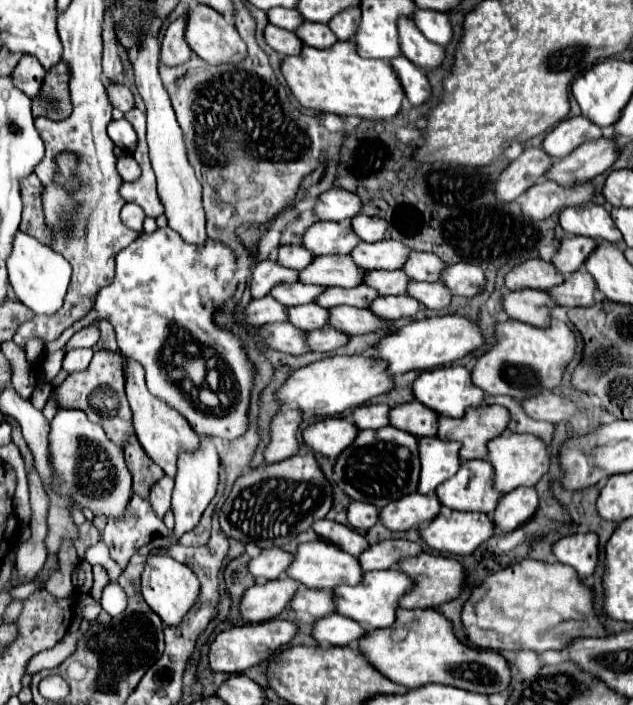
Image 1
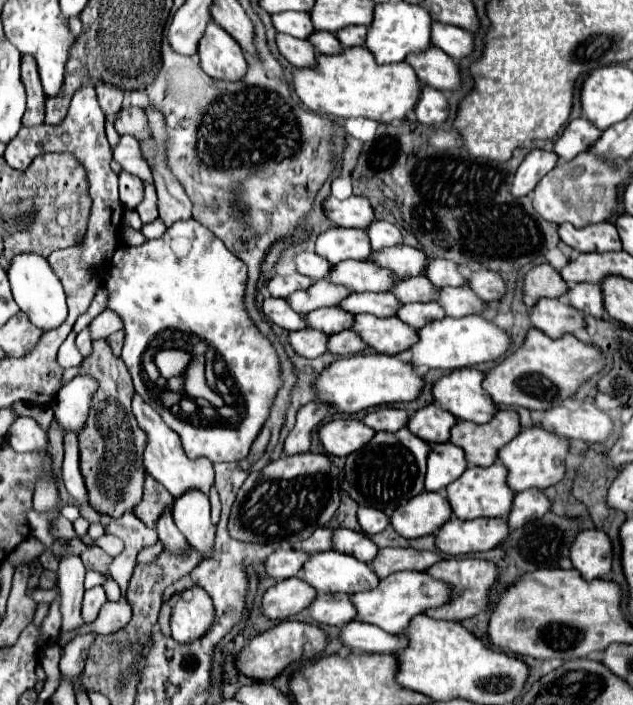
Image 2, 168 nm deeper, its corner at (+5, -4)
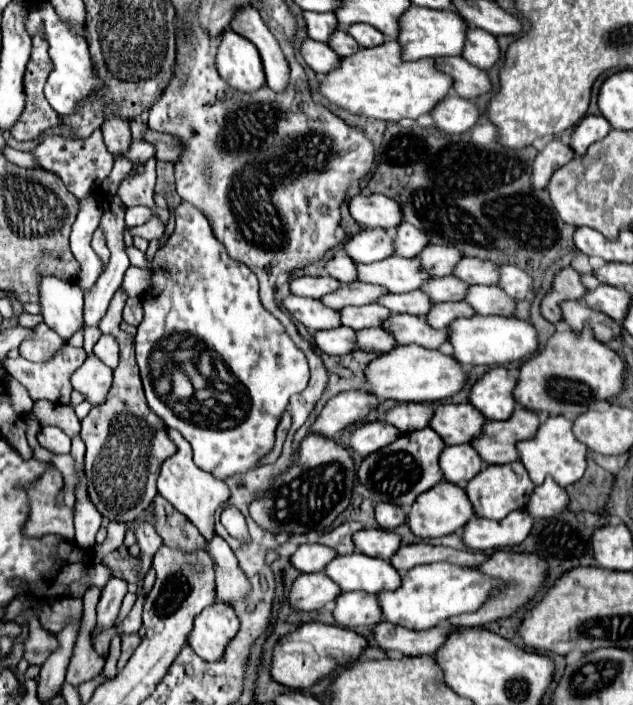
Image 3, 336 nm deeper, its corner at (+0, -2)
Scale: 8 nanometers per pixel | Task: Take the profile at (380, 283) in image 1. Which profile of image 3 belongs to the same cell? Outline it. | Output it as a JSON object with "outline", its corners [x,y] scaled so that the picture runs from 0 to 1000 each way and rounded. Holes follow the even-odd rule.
{"outline":[[[701,391],[701,394],[679,394],[667,411],[689,428],[708,428],[708,426],[733,426],[733,414],[739,411],[739,403],[720,397],[720,391]]]}

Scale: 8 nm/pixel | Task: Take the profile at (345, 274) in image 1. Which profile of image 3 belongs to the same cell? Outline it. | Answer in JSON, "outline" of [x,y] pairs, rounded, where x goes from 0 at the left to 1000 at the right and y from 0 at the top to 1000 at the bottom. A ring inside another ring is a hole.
{"outline":[[[616,363],[588,374],[566,374],[566,394],[572,400],[610,406],[622,417],[638,417],[660,411],[670,397],[679,397],[676,386],[670,386],[660,366],[635,366]]]}

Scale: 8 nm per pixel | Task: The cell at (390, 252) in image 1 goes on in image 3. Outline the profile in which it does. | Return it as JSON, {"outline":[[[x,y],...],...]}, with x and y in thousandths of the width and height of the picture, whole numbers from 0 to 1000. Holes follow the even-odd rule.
{"outline":[[[676,349],[660,363],[667,369],[667,377],[676,383],[679,391],[711,391],[714,380],[727,372],[727,357],[720,352],[701,352],[701,349]]]}

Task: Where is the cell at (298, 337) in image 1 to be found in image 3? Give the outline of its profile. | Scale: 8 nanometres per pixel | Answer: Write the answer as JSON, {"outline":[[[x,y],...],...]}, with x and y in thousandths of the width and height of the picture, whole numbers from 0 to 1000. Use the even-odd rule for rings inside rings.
{"outline":[[[531,465],[531,468],[506,468],[496,477],[502,496],[515,502],[553,502],[562,494],[562,471],[556,465]]]}

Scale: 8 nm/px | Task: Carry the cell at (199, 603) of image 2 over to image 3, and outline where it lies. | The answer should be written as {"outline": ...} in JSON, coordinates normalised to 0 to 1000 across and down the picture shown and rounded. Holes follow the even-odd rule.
{"outline":[[[341,854],[322,862],[316,874],[310,874],[297,913],[325,939],[341,939],[348,936],[348,930],[354,930],[354,919],[373,902],[376,891],[379,882],[376,874],[370,871],[370,862]]]}

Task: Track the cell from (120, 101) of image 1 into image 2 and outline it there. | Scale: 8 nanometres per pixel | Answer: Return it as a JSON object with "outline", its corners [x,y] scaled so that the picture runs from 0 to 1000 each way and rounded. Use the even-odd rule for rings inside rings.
{"outline":[[[194,150],[194,156],[188,156],[185,170],[182,170],[182,182],[188,190],[207,190],[213,193],[220,201],[239,196],[239,187],[232,184],[232,167],[226,162],[223,153],[216,150]]]}

